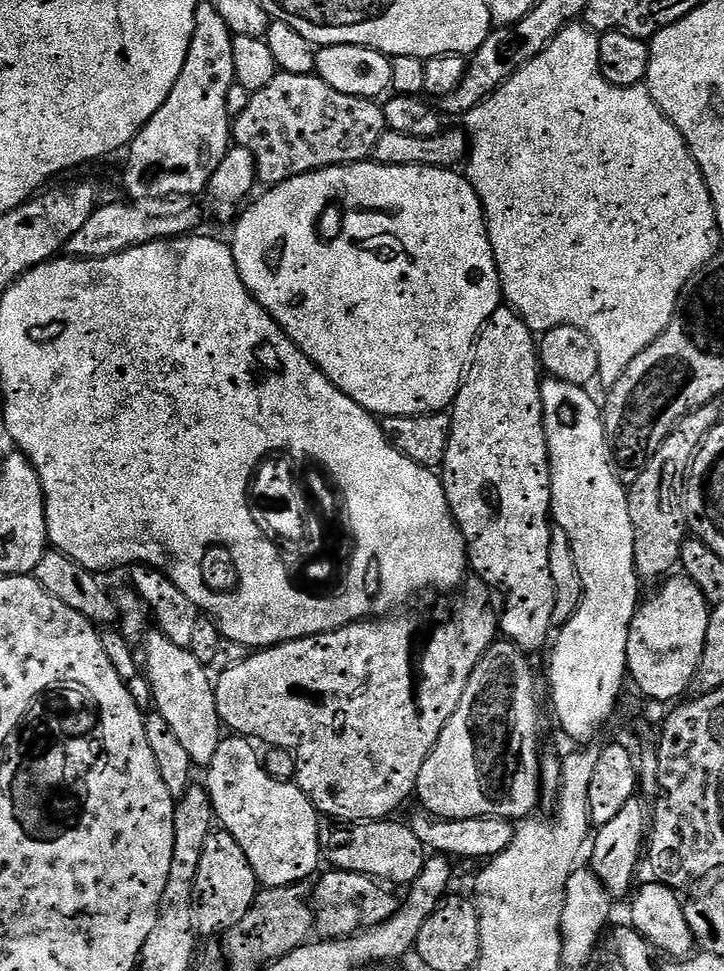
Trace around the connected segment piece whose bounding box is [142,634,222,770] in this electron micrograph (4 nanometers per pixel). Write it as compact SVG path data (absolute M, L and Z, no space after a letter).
M159 634L149 635L142 645L142 671L152 687L152 702L155 711L166 718L166 723L174 729L180 745L190 754L197 769L207 769L218 754L222 739L222 725L218 714L216 689L213 677L208 677L209 669L198 658L194 658L191 648L174 646L170 638Z

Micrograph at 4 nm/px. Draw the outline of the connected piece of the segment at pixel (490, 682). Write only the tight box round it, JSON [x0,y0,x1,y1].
[414,642,542,822]

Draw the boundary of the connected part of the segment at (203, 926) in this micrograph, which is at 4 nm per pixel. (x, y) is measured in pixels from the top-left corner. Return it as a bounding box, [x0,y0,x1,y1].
[196,830,258,936]

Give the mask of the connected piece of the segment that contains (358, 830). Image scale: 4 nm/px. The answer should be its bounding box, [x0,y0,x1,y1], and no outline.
[322,818,426,886]

